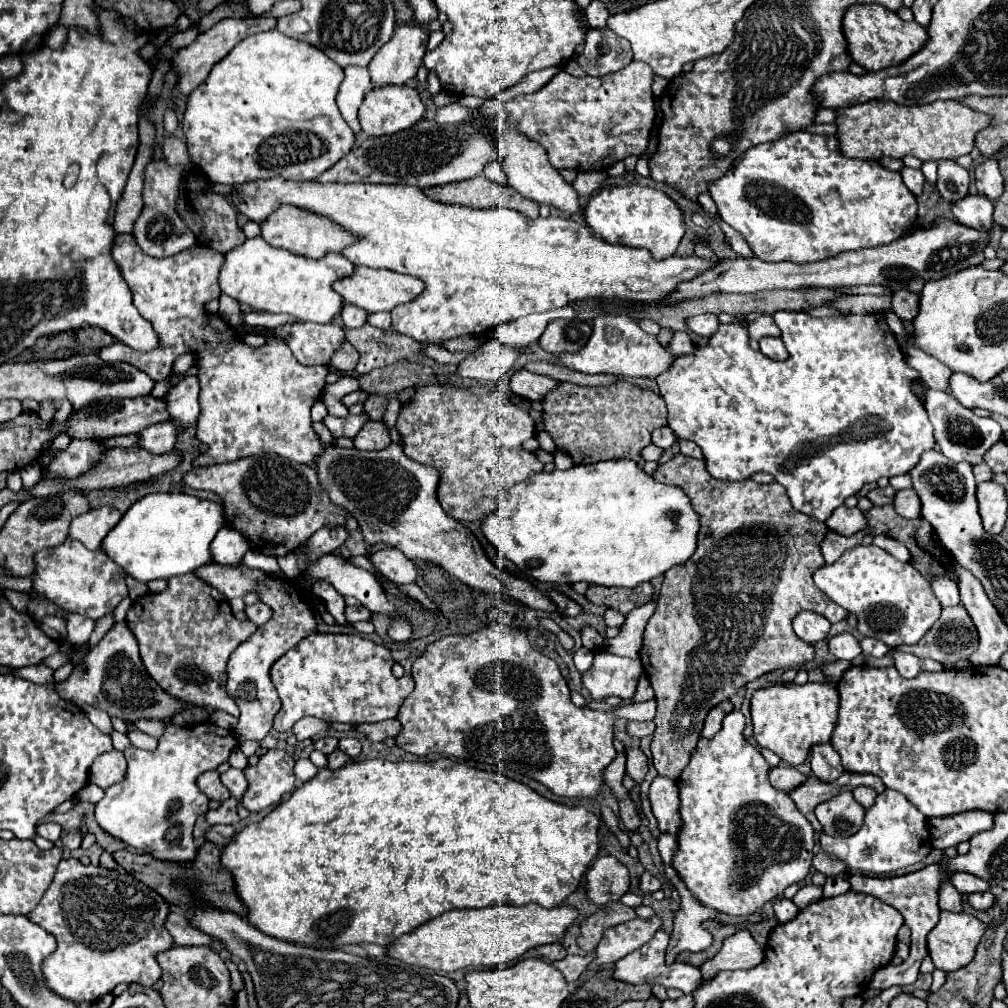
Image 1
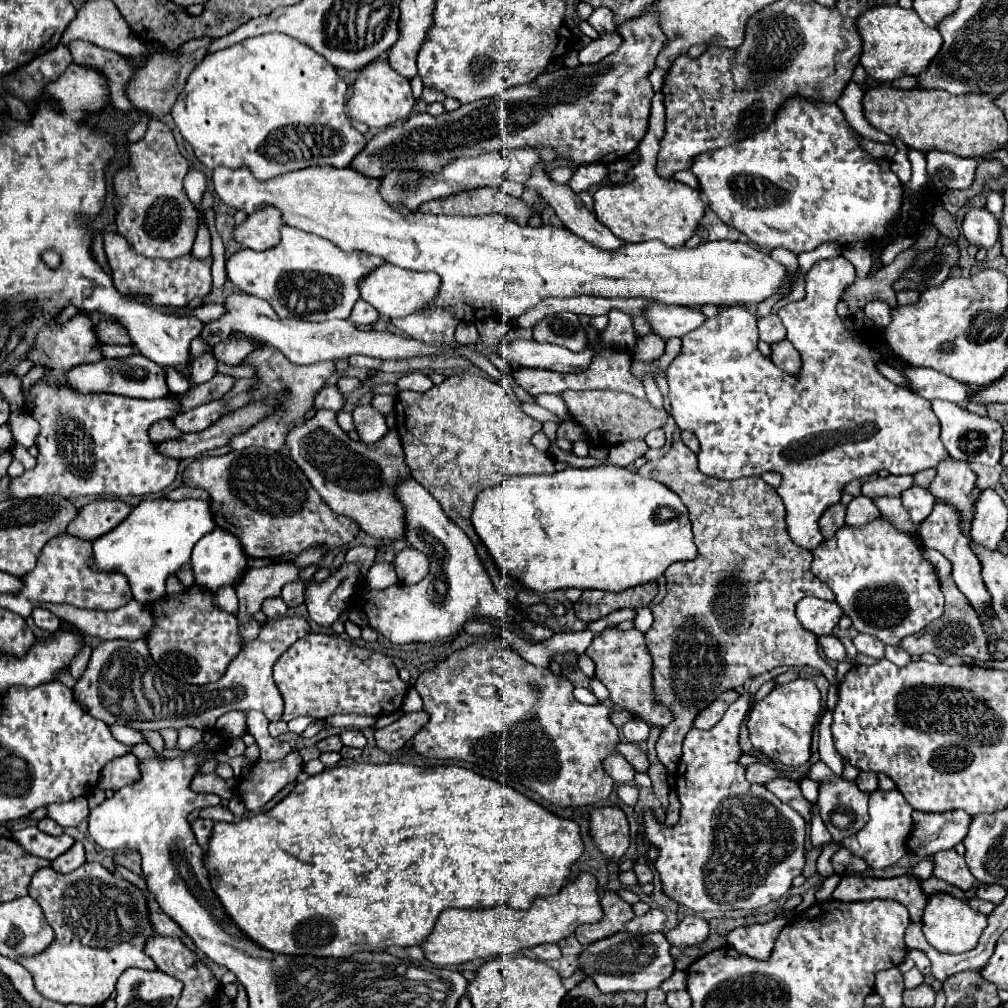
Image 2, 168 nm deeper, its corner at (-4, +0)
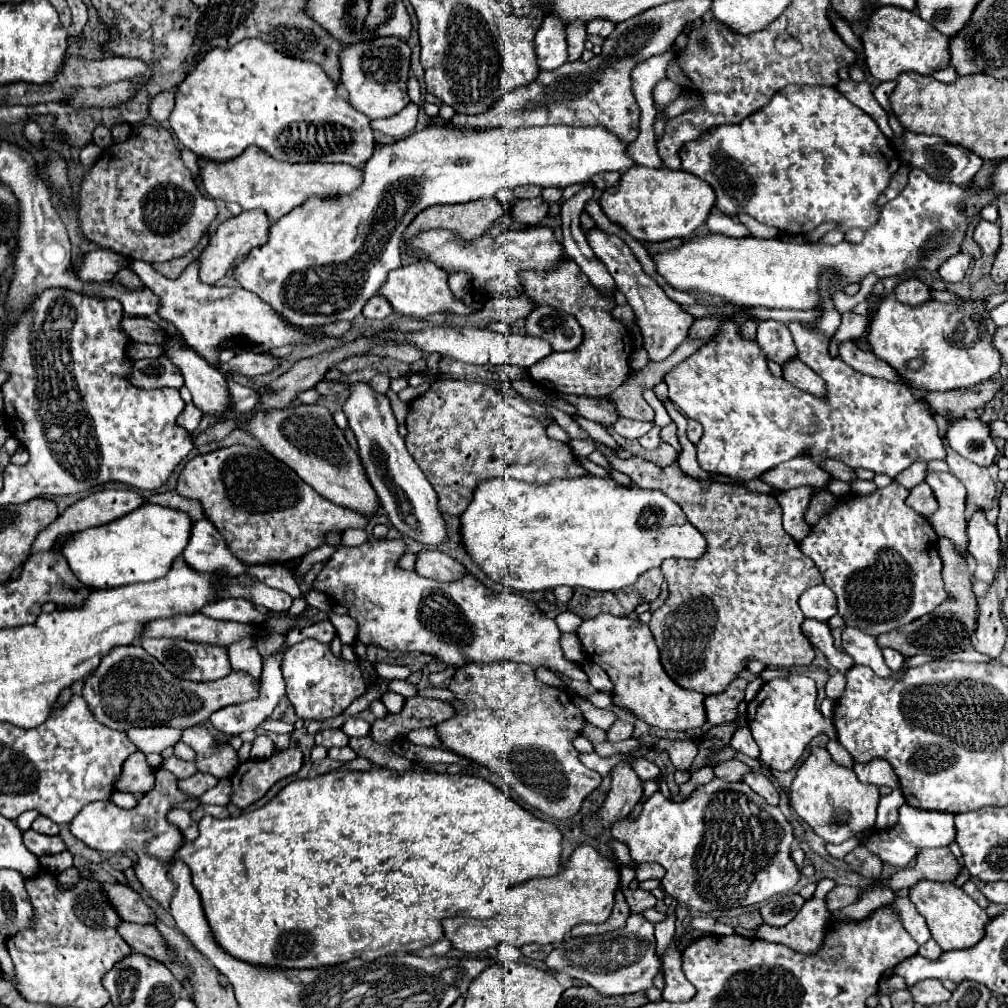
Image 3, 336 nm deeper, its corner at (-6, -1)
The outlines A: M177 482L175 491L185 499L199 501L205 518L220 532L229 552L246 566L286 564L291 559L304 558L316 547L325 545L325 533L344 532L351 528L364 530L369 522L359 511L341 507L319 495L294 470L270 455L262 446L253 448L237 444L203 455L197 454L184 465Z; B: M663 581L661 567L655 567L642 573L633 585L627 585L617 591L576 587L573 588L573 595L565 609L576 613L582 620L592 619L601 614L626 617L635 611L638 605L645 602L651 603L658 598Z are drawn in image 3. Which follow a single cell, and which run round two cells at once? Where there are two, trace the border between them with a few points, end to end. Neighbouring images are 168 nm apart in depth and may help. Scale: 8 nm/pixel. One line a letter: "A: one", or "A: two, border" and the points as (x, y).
A: one
B: one

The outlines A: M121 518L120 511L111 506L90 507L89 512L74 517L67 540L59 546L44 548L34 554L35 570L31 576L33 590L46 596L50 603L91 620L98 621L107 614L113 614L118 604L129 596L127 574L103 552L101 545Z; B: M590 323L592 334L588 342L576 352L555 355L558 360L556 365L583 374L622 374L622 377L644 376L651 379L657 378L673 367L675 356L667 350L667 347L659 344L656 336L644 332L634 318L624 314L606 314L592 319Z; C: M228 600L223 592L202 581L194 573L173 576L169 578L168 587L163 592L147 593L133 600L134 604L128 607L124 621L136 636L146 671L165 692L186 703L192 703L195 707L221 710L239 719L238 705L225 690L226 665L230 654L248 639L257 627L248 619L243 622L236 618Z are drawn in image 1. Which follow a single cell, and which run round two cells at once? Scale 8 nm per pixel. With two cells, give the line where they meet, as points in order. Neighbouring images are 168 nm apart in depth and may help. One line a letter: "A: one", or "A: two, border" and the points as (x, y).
A: two, border (67, 538), (77, 539), (89, 549), (100, 549)
B: one
C: one

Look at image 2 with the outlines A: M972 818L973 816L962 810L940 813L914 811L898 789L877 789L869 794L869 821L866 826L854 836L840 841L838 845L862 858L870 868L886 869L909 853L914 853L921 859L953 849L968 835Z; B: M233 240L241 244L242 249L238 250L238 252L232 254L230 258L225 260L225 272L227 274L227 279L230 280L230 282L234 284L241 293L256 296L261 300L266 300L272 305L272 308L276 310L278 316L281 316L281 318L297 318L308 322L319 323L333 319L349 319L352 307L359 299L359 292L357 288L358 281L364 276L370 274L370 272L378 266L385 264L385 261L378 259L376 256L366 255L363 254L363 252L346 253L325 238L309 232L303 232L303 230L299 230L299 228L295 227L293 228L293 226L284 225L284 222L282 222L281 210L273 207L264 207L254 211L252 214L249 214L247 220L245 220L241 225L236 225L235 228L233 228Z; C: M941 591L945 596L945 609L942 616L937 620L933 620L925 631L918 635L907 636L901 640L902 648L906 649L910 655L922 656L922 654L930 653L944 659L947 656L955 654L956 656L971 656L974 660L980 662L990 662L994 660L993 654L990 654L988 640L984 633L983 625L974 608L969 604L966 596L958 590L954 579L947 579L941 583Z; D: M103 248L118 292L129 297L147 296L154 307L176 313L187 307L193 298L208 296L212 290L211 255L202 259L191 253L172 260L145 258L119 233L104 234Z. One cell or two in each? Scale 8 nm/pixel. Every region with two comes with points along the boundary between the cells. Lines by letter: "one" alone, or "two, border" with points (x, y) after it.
A: two, border (914, 811), (911, 816), (912, 830), (908, 838), (909, 852)
B: two, border (285, 226), (280, 230), (279, 242), (272, 247), (263, 250), (242, 247)
C: one
D: one

